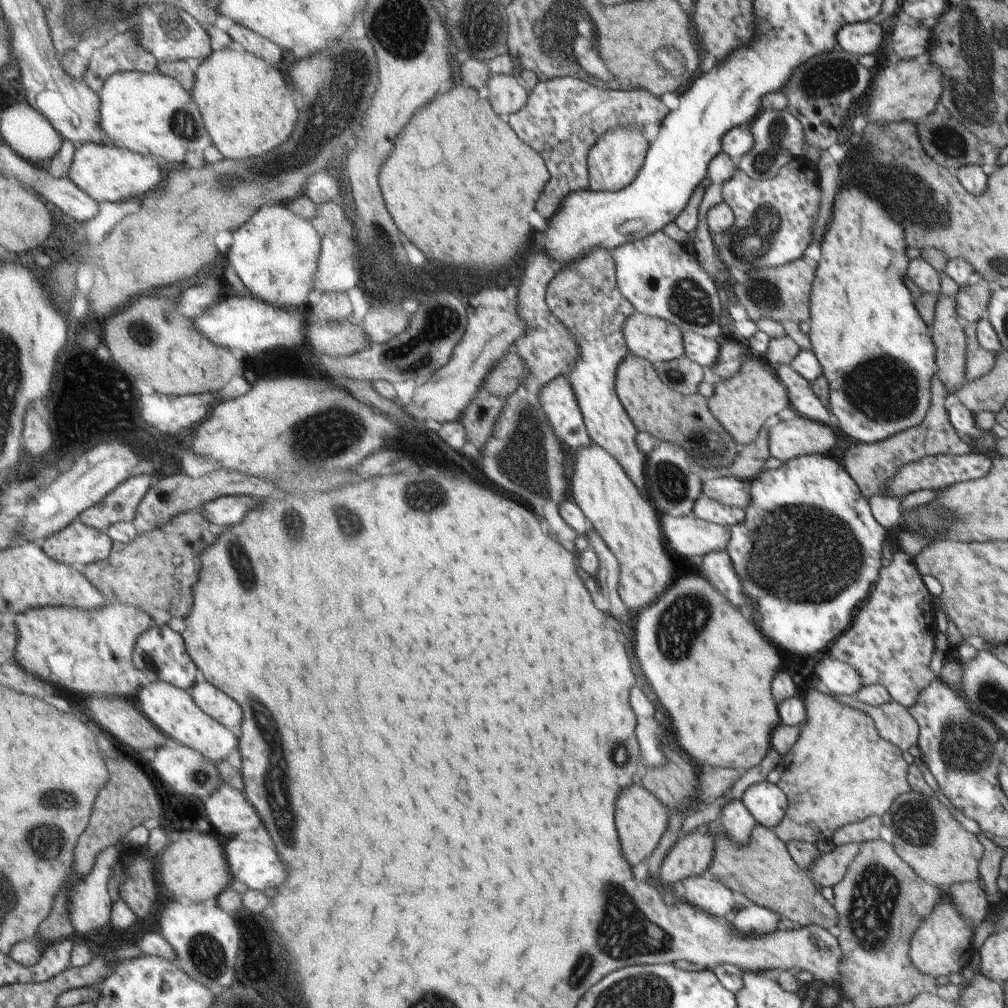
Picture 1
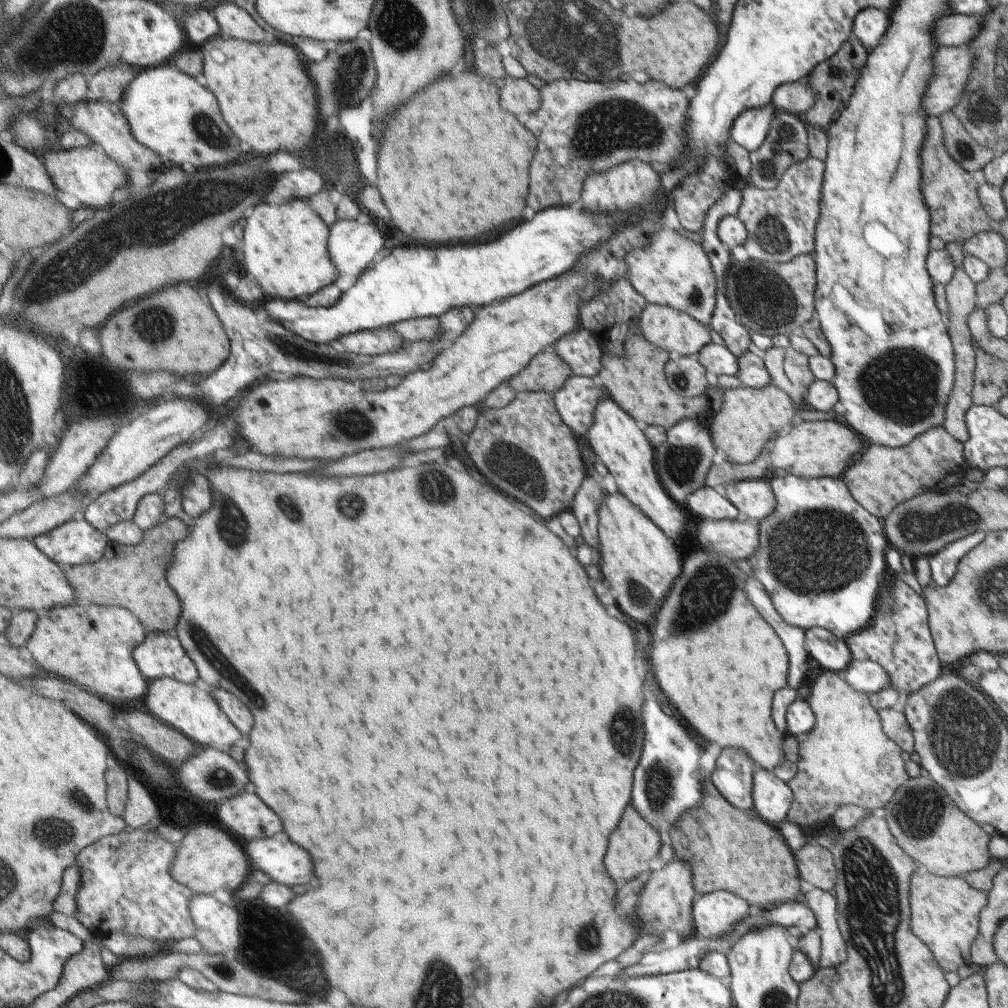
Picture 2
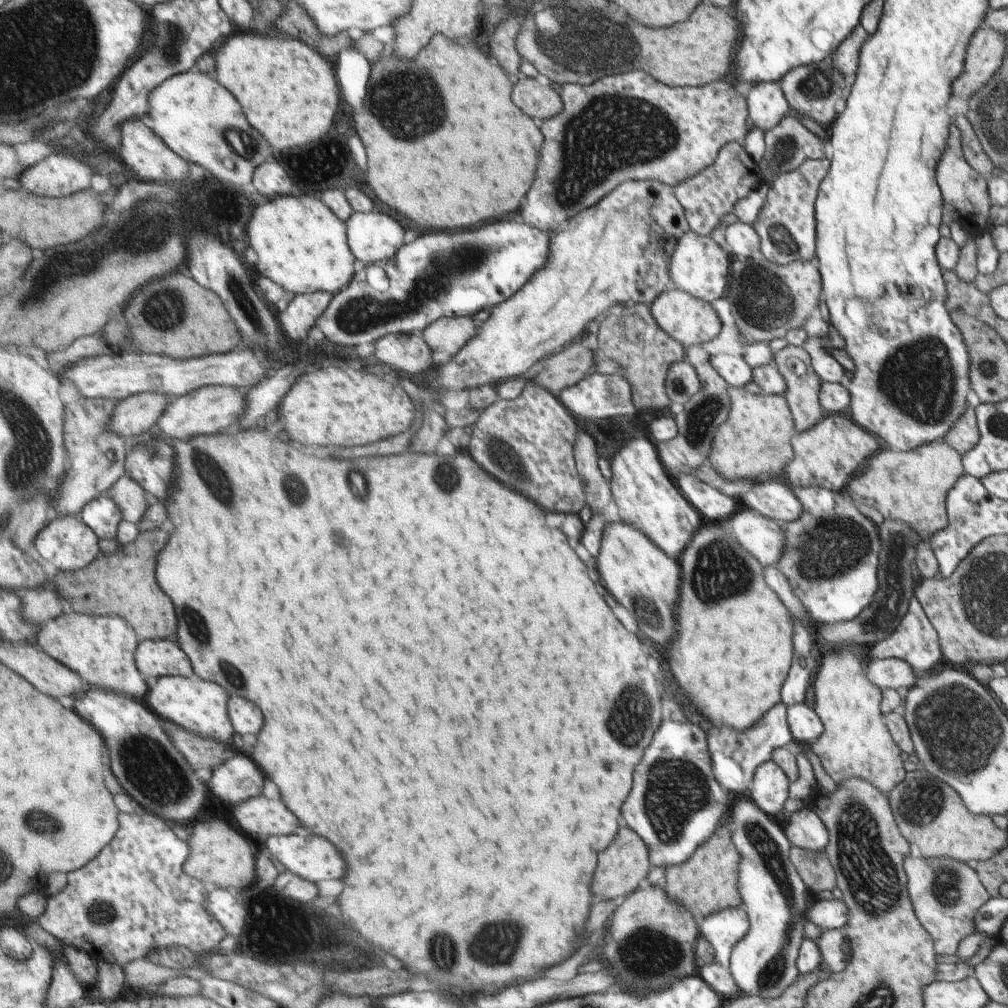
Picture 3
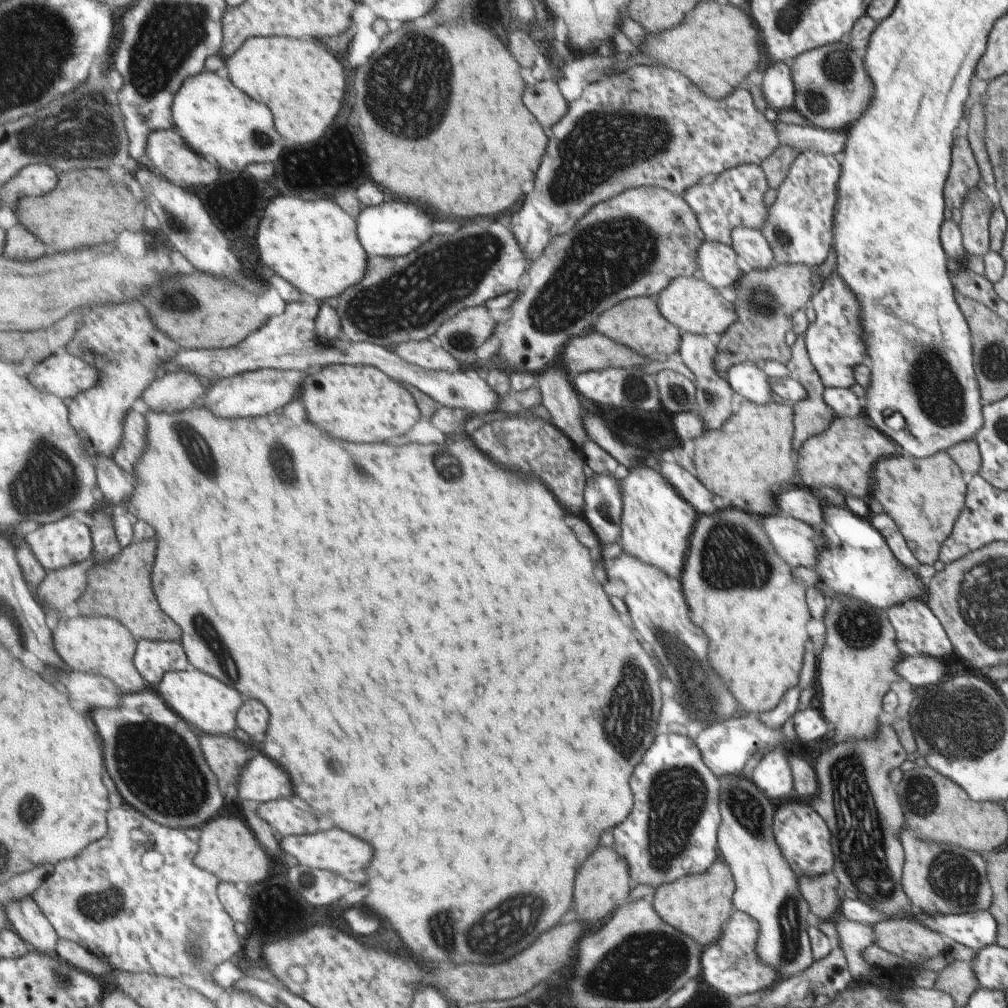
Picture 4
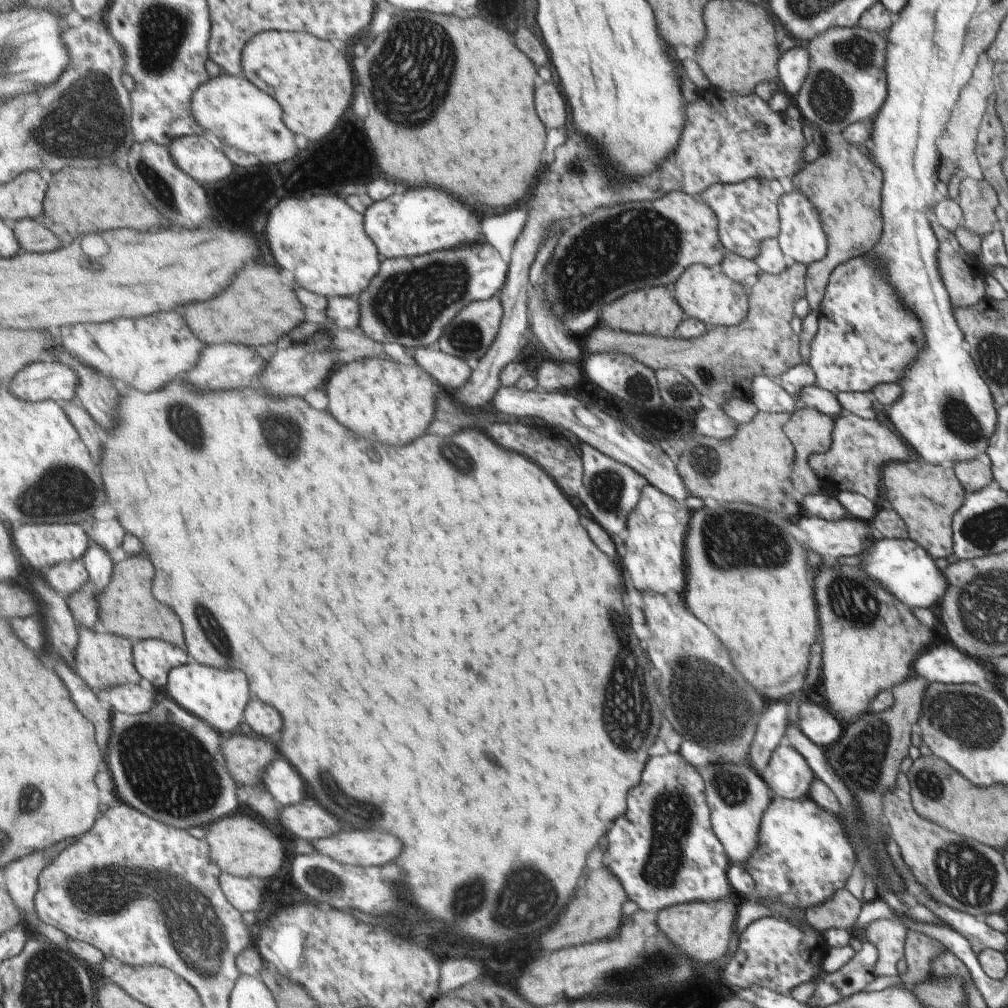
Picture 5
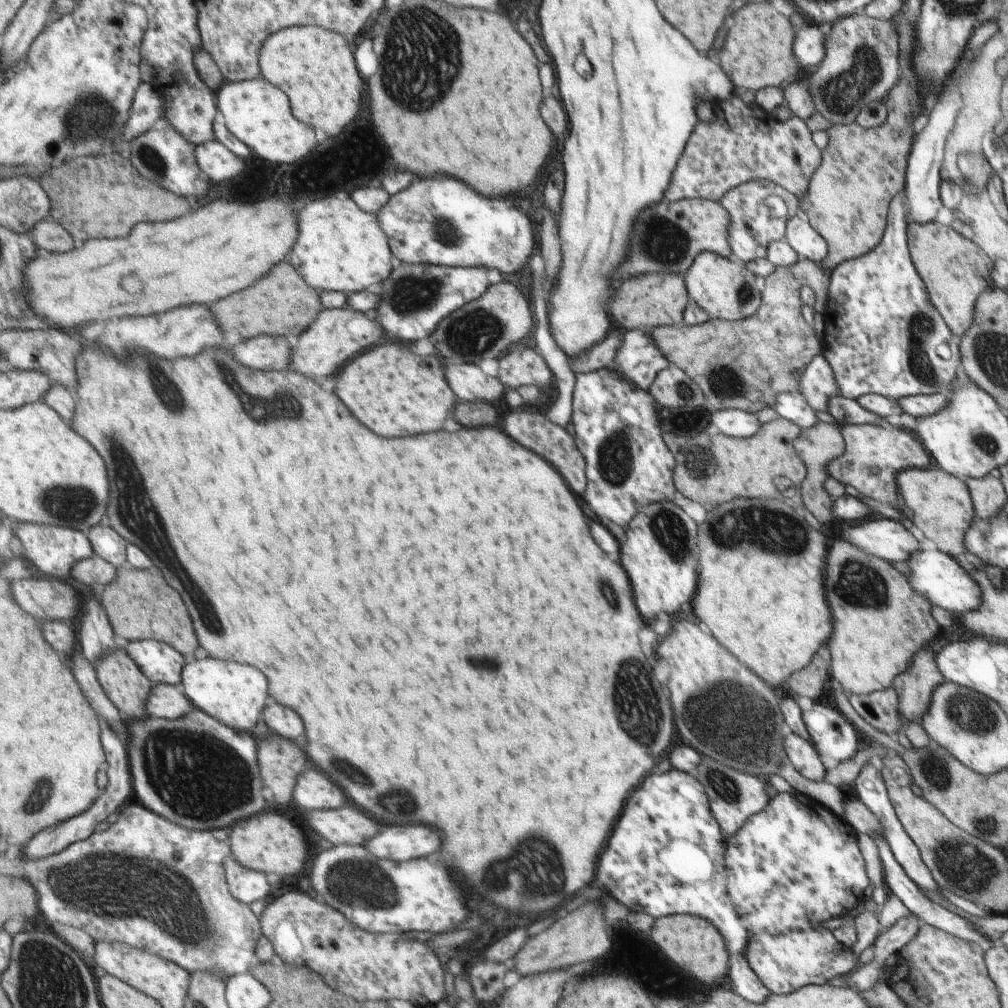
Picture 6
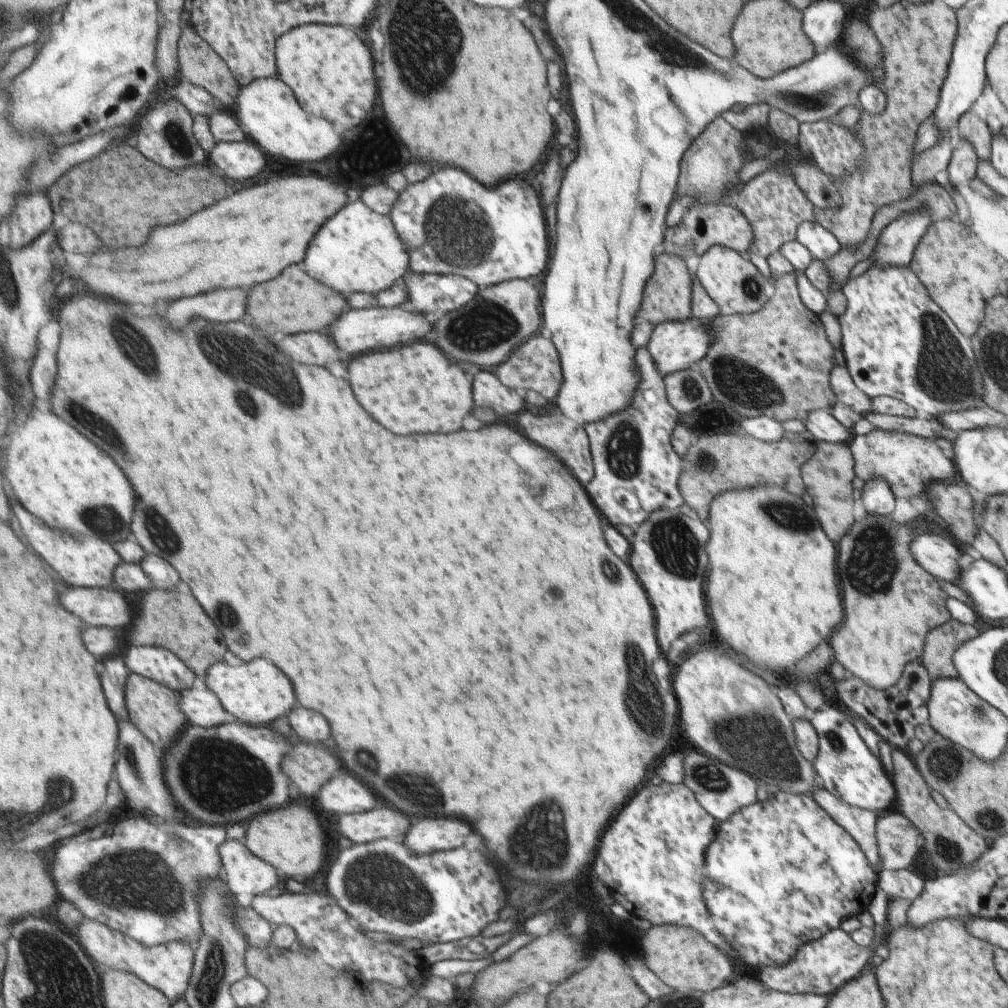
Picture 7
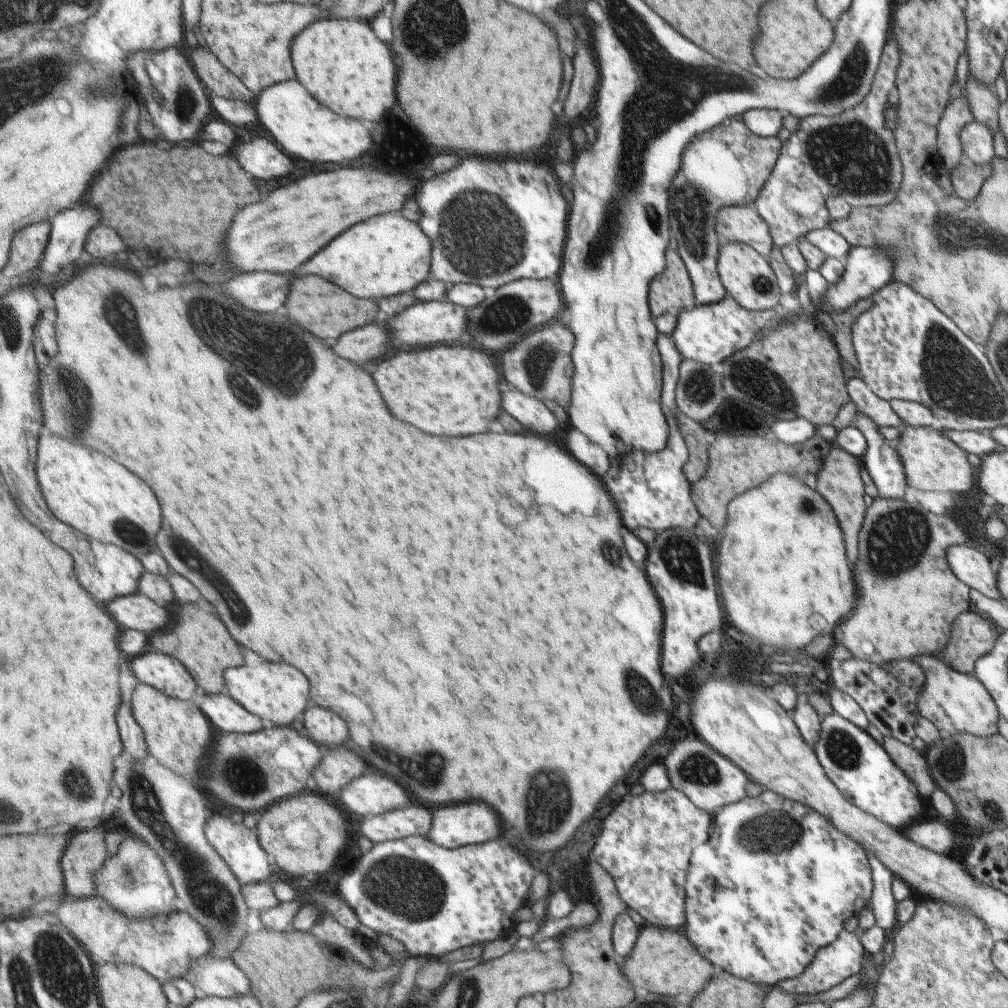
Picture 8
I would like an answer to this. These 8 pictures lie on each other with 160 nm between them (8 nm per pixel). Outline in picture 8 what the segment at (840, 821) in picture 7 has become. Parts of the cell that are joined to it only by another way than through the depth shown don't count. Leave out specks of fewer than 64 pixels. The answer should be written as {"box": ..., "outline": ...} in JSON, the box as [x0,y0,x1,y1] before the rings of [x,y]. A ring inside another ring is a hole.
{"box":[867,852,896,930],"outline":[[[869,852],[867,854],[868,864],[873,874],[873,893],[871,907],[875,925],[881,930],[891,930],[896,924],[896,901],[891,893],[891,880],[893,874]]]}

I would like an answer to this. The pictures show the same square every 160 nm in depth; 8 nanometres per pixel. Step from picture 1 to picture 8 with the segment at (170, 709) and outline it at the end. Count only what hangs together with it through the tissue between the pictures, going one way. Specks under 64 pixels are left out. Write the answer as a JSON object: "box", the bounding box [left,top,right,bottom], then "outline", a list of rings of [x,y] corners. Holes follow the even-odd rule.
{"box":[224,662,311,728],"outline":[[[263,662],[257,668],[241,666],[229,668],[224,675],[226,693],[237,700],[253,716],[259,716],[267,725],[291,728],[295,717],[304,716],[307,711],[307,696],[311,694],[311,684],[307,676],[289,664]]]}

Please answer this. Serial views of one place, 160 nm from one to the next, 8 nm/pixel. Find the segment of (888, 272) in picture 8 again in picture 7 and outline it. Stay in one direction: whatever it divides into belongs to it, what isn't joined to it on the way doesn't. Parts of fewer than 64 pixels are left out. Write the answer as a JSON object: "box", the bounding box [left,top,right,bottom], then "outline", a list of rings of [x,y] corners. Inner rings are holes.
{"box":[871,211,933,267],"outline":[[[914,211],[909,214],[902,214],[898,219],[892,220],[878,234],[874,247],[872,248],[871,267],[907,267],[911,260],[914,248],[920,242],[921,236],[926,231],[926,226],[933,222],[925,211]]]}

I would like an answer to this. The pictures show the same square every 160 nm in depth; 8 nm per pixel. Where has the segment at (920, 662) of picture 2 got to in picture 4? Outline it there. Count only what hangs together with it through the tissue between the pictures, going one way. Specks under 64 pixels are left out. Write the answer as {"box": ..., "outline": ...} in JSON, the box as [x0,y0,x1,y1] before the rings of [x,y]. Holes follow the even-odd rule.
{"box":[887,599,951,657],"outline":[[[909,599],[887,609],[888,620],[896,633],[896,645],[903,657],[945,656],[951,644],[935,614],[919,599]]]}

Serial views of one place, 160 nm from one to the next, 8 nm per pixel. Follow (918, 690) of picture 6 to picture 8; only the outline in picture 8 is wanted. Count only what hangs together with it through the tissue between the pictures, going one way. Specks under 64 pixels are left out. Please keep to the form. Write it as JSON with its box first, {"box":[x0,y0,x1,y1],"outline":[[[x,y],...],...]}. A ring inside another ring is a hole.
{"box":[941,610,1000,675],"outline":[[[972,610],[965,612],[952,624],[941,660],[957,672],[971,675],[975,660],[991,652],[1000,632],[991,619],[981,618]]]}

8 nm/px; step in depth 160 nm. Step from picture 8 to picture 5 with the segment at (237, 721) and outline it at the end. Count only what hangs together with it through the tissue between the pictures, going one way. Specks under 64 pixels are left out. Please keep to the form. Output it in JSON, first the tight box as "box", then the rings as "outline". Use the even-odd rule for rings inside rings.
{"box":[99,681,158,715],"outline":[[[147,681],[130,683],[125,688],[111,688],[101,692],[99,697],[107,701],[113,713],[123,710],[132,715],[149,712],[158,703],[155,686]]]}

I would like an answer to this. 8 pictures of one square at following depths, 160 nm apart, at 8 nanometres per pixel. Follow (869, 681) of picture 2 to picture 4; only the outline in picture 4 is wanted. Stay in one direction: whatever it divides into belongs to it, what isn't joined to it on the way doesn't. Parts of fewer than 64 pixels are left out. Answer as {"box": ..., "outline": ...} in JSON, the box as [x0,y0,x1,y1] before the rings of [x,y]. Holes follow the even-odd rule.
{"box":[894,655,948,689],"outline":[[[931,655],[905,657],[897,662],[894,671],[904,682],[919,689],[935,685],[948,676],[943,661]]]}

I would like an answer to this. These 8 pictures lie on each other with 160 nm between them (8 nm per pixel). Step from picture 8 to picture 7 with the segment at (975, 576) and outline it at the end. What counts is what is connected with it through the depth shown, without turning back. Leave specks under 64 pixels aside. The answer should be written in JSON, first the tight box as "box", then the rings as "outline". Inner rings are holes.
{"box":[909,534,969,582],"outline":[[[918,534],[909,544],[910,553],[918,565],[943,582],[957,581],[958,567],[969,557],[959,542],[939,534]]]}

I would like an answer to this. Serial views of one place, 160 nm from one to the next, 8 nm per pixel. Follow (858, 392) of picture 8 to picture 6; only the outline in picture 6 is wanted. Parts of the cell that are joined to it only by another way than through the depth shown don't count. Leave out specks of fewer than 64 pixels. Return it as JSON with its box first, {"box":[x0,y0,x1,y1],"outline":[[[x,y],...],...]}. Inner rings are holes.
{"box":[799,355,839,412],"outline":[[[821,355],[804,368],[799,394],[815,412],[828,412],[828,400],[839,396],[834,372]]]}

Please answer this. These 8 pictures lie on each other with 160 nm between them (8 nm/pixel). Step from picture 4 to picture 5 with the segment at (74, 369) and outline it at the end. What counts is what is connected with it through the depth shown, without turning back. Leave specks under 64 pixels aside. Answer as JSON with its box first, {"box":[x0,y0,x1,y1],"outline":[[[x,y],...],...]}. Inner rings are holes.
{"box":[10,361,80,403],"outline":[[[45,361],[27,365],[10,382],[11,392],[20,399],[36,403],[52,400],[66,403],[75,400],[80,376],[63,363]]]}

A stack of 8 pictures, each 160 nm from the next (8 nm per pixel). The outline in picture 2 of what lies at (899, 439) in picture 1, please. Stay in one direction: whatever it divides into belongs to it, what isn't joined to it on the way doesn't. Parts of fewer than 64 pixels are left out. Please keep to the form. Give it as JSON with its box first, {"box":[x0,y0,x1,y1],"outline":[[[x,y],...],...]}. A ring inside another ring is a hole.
{"box":[841,425,965,519],"outline":[[[942,425],[929,428],[910,444],[900,448],[870,445],[849,464],[841,478],[864,509],[886,519],[900,503],[926,491],[949,491],[965,478],[964,444],[947,434]]]}

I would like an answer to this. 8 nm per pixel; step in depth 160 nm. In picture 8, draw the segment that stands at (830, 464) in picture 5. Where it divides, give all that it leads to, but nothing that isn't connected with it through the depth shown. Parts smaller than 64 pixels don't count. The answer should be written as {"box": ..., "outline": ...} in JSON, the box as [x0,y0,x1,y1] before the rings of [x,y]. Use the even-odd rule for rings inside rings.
{"box":[892,426,975,493],"outline":[[[905,426],[899,438],[892,443],[899,454],[899,462],[903,466],[905,482],[912,488],[926,491],[962,493],[967,492],[973,484],[975,474],[967,462],[967,454],[946,436],[937,432],[933,426]]]}

